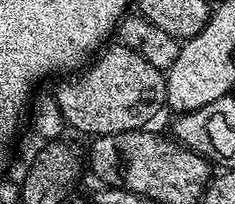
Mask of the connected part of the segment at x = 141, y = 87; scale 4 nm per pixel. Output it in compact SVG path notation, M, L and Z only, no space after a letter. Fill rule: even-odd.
M119 42L113 44L113 48L105 47L86 70L77 75L81 75L77 80L61 79L60 89L54 92L65 125L69 129L77 128L85 132L88 138L143 129L151 125L148 123L166 108L165 73L150 66L142 54L126 45Z

